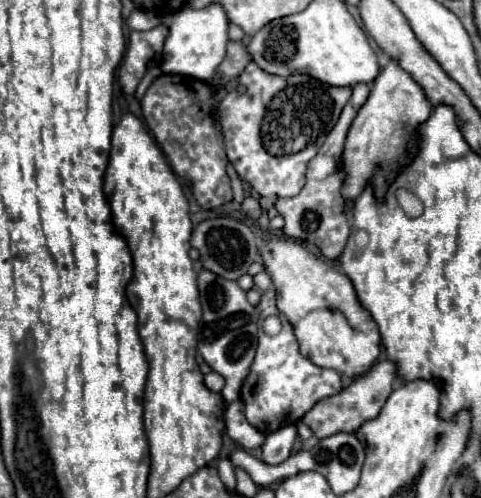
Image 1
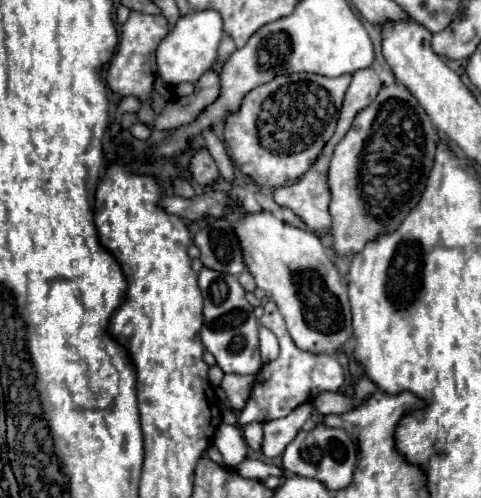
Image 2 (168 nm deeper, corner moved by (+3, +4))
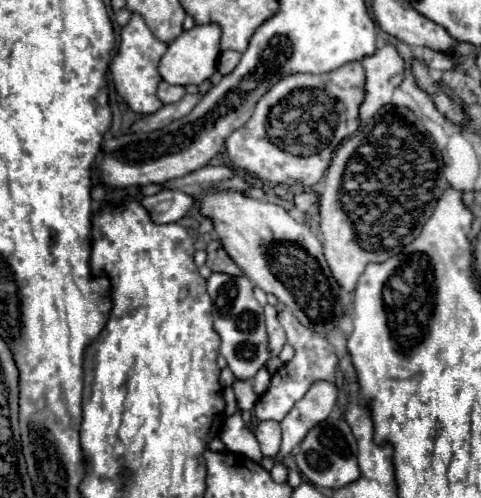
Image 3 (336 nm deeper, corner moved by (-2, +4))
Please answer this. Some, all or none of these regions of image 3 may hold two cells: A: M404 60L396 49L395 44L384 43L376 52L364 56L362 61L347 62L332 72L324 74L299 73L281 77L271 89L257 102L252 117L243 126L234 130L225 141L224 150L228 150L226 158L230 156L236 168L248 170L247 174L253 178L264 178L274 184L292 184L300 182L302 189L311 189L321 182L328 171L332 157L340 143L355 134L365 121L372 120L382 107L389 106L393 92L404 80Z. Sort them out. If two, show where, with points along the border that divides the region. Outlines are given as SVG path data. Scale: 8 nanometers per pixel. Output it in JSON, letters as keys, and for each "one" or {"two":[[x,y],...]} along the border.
{"A":{"two":[[362,61],[361,64],[365,74],[365,96],[359,106],[358,113],[363,122]]}}

